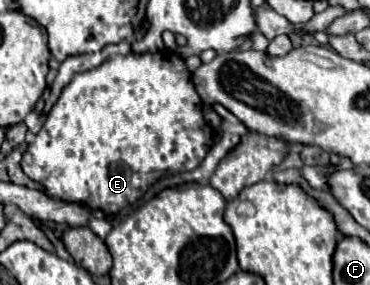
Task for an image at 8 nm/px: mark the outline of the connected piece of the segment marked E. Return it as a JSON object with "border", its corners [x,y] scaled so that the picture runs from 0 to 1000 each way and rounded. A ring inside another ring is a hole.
{"border":[[[424,179],[424,186],[349,186],[349,193],[300,193],[289,214],[278,214],[268,235],[251,235],[230,256],[203,263],[203,277],[165,319],[154,361],[138,375],[127,425],[116,439],[116,453],[100,467],[95,495],[78,502],[57,586],[68,600],[73,621],[84,621],[89,635],[111,642],[122,656],[122,677],[143,698],[176,705],[176,712],[208,712],[224,719],[235,733],[257,733],[257,740],[284,740],[284,747],[316,747],[322,733],[365,712],[397,649],[408,649],[419,628],[430,628],[446,607],[484,607],[484,600],[516,600],[527,593],[559,544],[559,530],[576,509],[576,453],[570,439],[554,425],[554,411],[543,411],[549,361],[543,340],[527,319],[527,298],[516,284],[516,249],[505,242],[500,214],[473,186],[473,179]]]}

